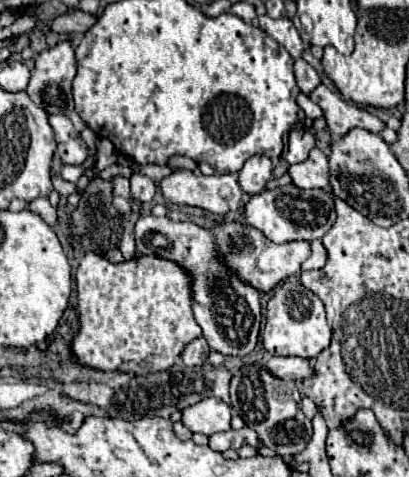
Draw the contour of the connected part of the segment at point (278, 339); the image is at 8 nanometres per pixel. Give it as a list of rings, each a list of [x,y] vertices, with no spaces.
[[[282,282],[274,288],[272,298],[268,300],[266,326],[262,344],[274,356],[300,356],[300,358],[316,358],[322,350],[330,346],[332,330],[326,322],[326,310],[322,300],[306,290],[300,282]]]

